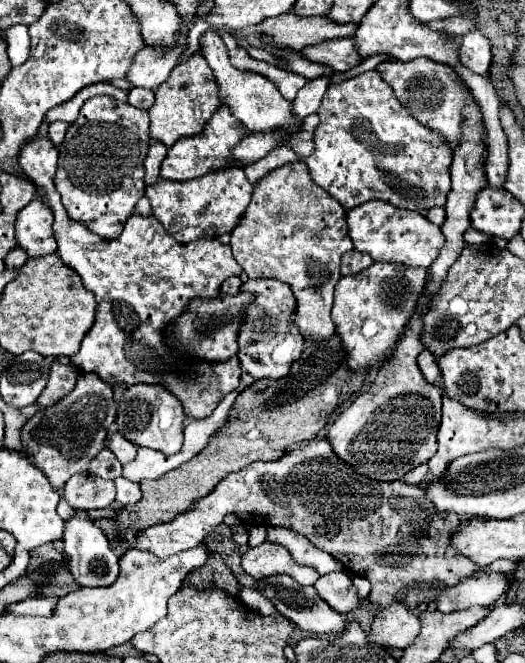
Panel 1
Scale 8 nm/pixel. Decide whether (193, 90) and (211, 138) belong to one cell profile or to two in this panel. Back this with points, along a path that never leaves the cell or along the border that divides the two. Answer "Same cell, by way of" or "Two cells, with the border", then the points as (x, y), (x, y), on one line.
Two cells, with the border (169, 148), (182, 137), (201, 135), (205, 131), (208, 121), (210, 121), (221, 105)

